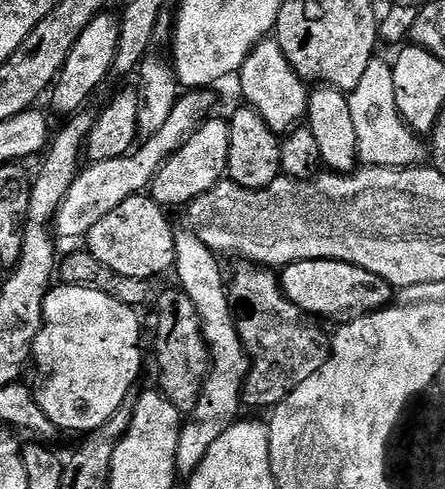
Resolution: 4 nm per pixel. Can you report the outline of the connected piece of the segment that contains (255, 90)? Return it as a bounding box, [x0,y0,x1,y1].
[239,37,309,134]

